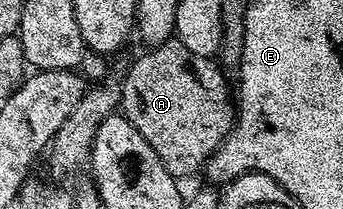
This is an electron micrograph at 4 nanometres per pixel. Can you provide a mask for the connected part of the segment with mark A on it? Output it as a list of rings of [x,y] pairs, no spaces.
[[[177,41],[159,43],[146,49],[146,52],[126,71],[126,79],[121,80],[122,102],[121,114],[152,145],[156,157],[168,169],[175,179],[185,180],[185,175],[194,175],[203,170],[211,153],[226,140],[230,130],[234,128],[236,103],[232,98],[232,87],[226,84],[227,72],[213,58],[192,53],[192,49],[184,49]]]

